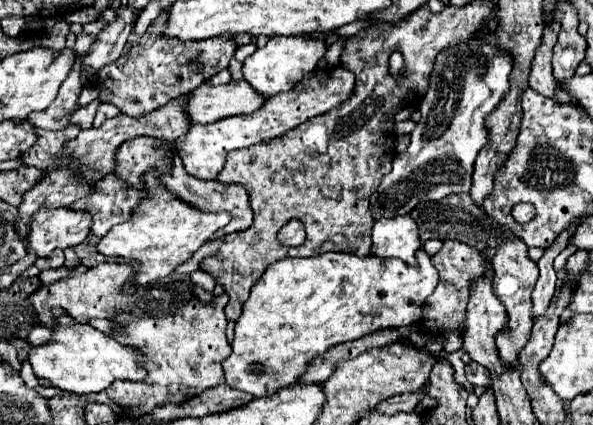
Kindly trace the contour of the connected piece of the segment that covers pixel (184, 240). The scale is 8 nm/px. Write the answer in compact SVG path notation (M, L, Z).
M142 174L146 198L132 210L130 218L124 224L118 224L108 230L96 244L96 250L104 256L118 256L136 266L134 286L152 284L176 270L178 264L186 262L216 230L224 228L230 222L230 214L204 214L192 206L186 206L176 196L168 194L160 186L158 174Z

